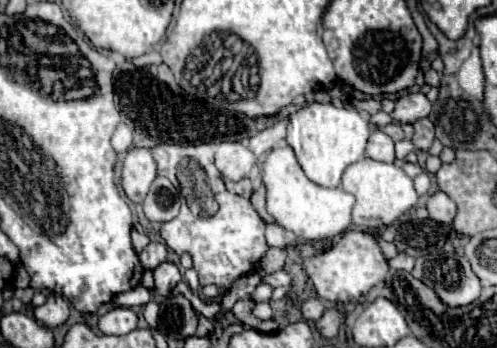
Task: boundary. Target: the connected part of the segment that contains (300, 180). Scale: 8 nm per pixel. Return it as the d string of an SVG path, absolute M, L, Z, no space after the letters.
M290 146L274 148L268 154L262 166L262 182L266 186L268 212L280 226L284 226L296 238L326 240L344 234L352 224L354 196L350 196L342 188L322 188L308 180Z

